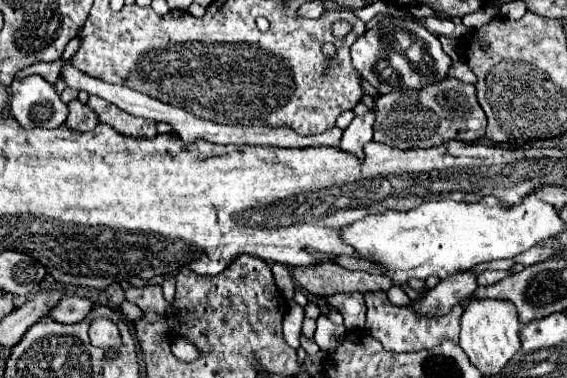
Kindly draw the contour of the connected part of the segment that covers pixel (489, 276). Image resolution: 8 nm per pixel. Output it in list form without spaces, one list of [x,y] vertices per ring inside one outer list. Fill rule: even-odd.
[[[483,271],[479,275],[479,285],[493,285],[493,283],[501,281],[507,275],[509,275],[509,271]]]

